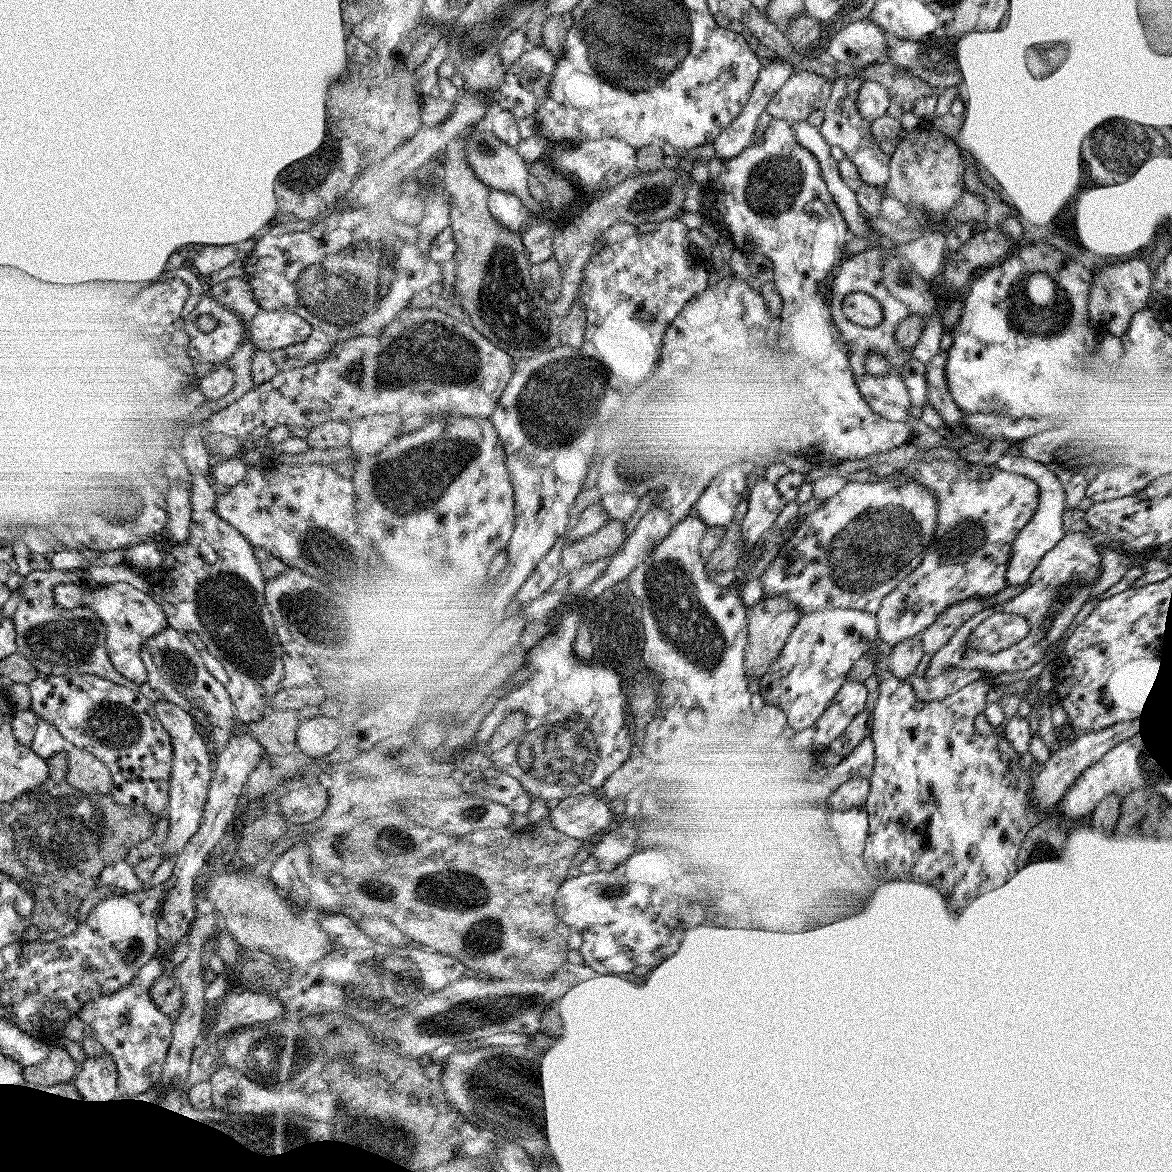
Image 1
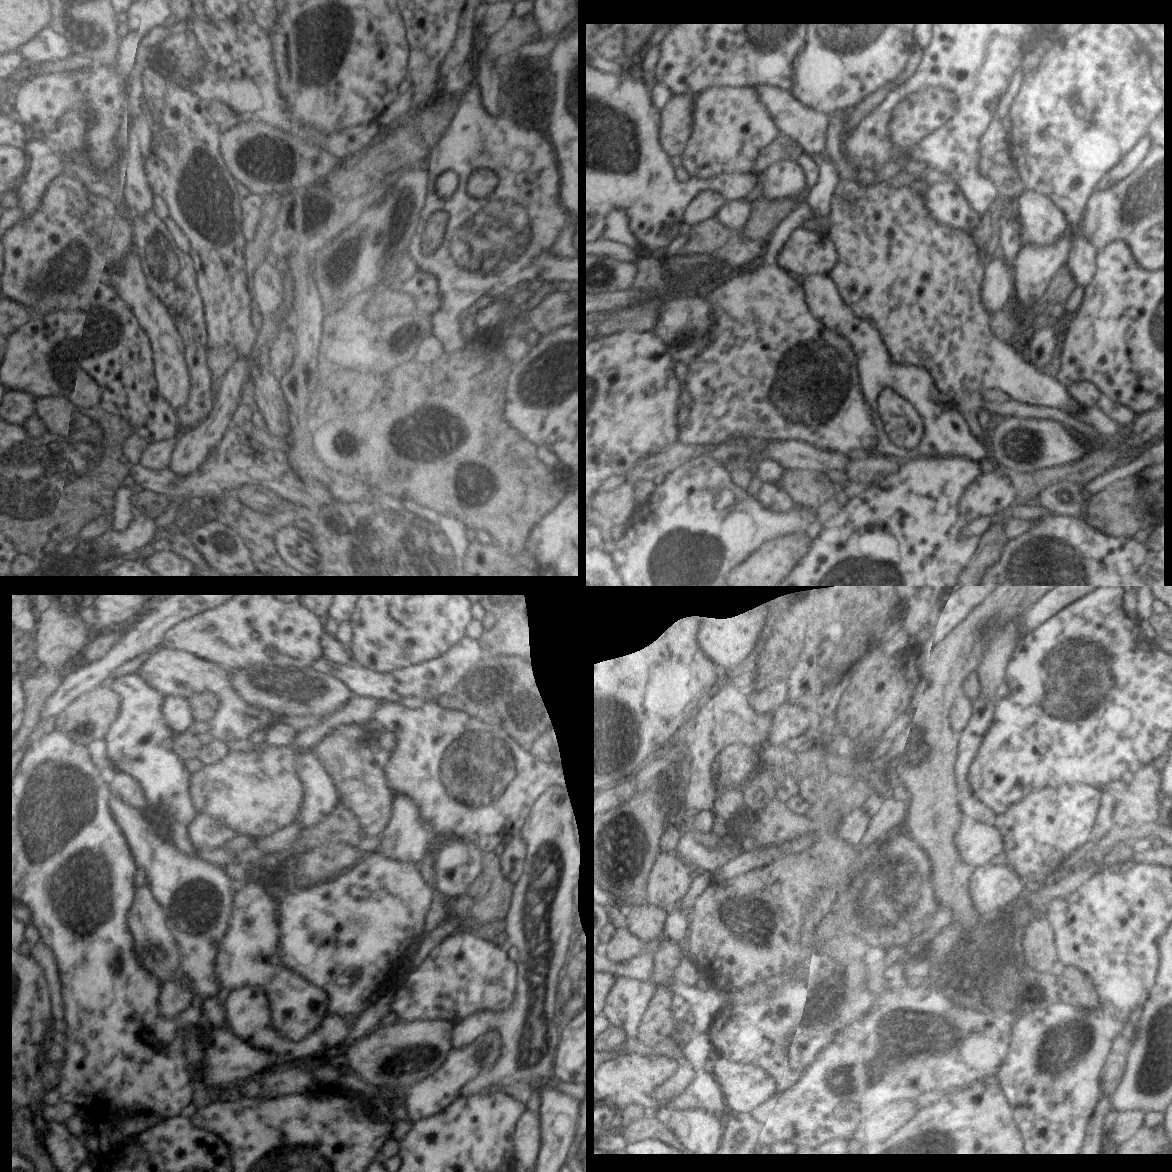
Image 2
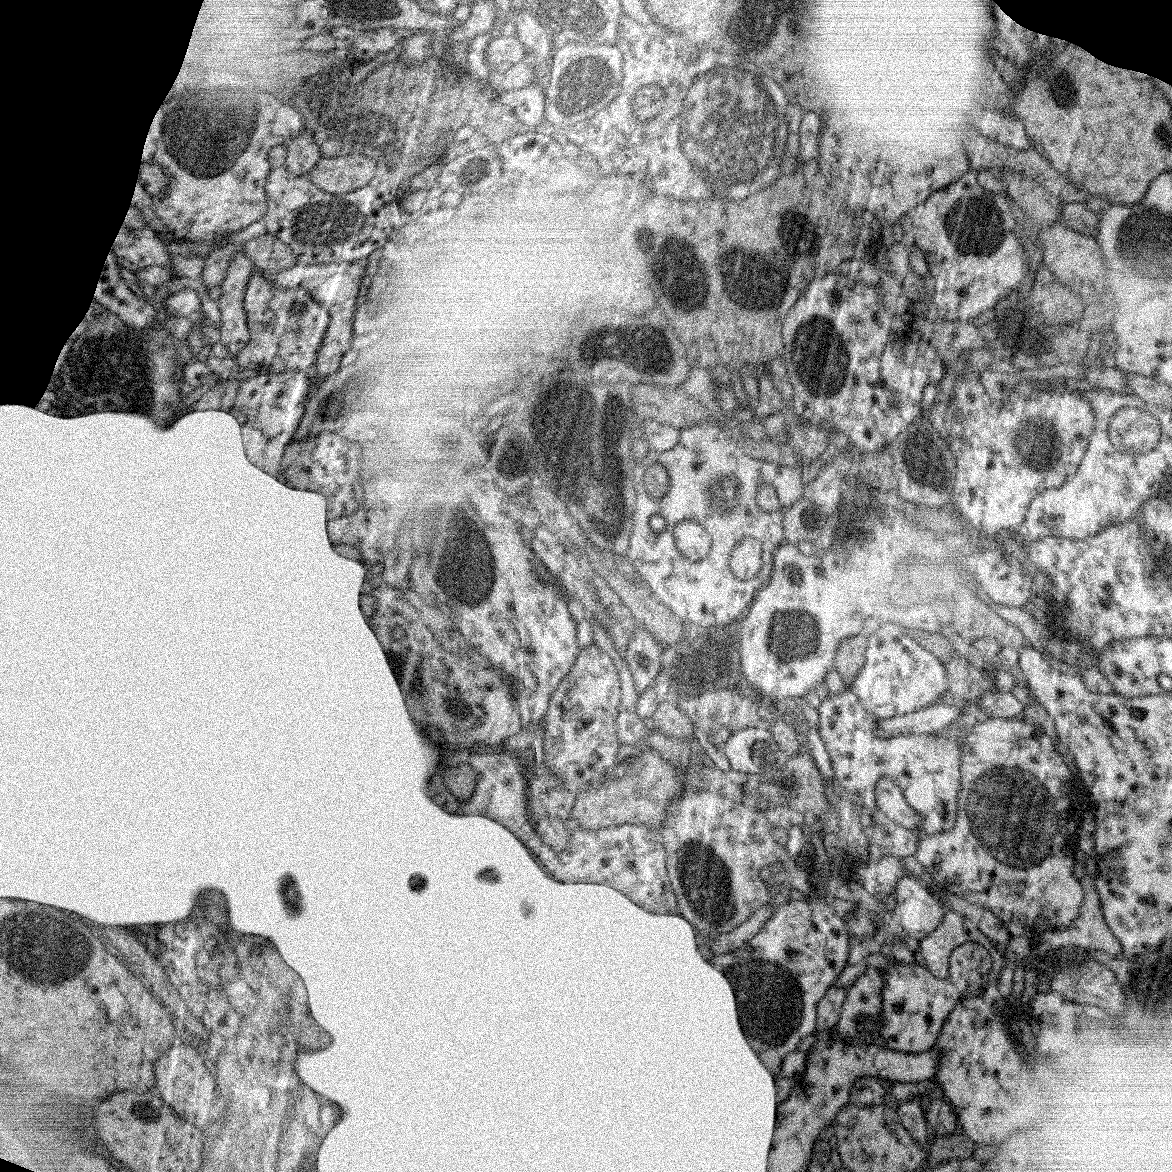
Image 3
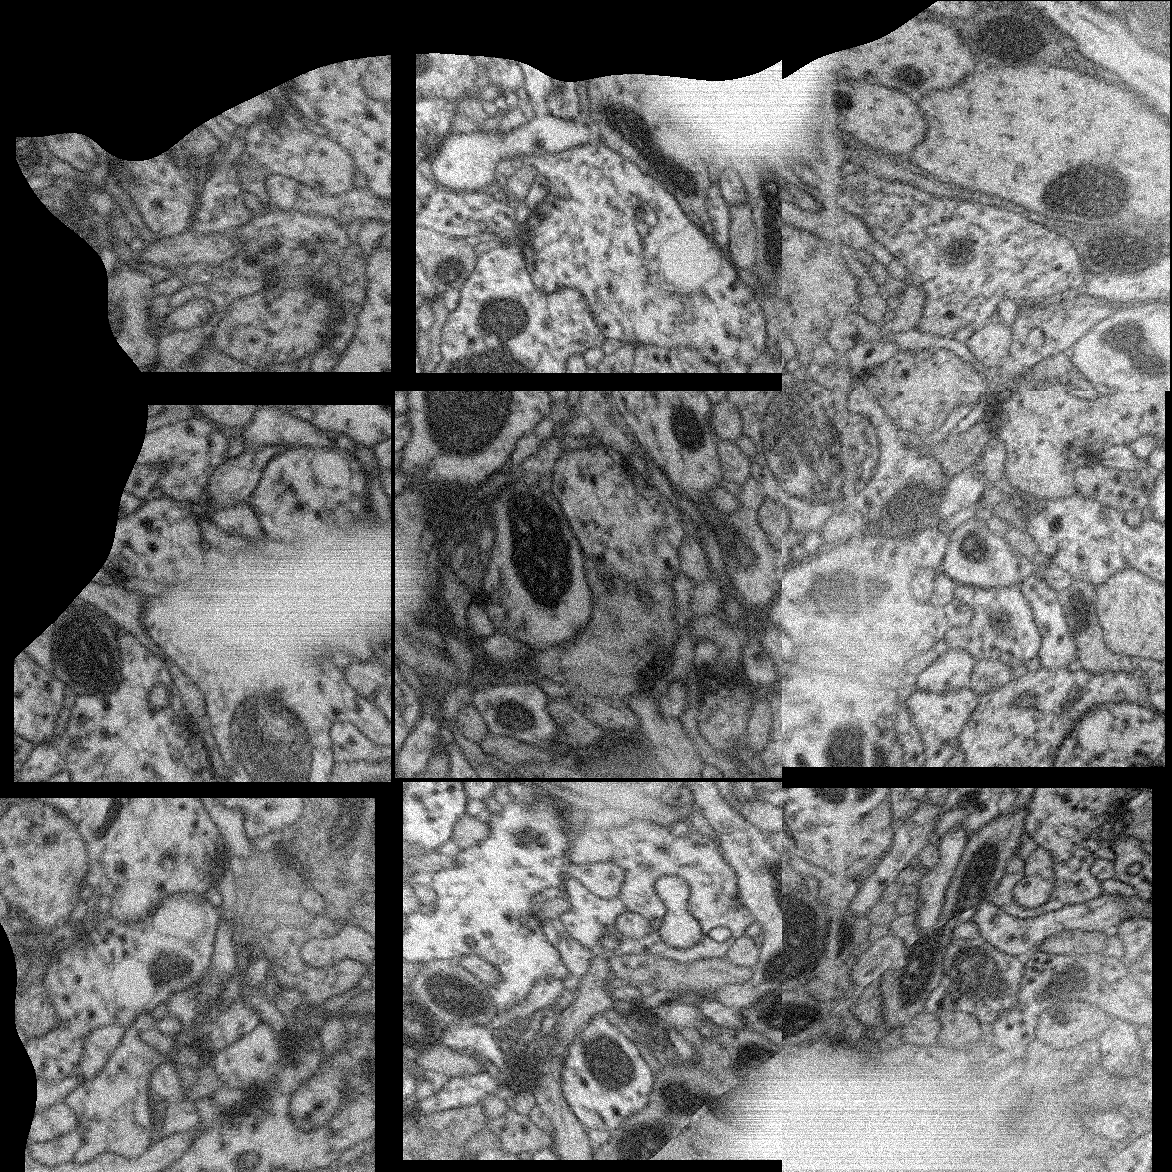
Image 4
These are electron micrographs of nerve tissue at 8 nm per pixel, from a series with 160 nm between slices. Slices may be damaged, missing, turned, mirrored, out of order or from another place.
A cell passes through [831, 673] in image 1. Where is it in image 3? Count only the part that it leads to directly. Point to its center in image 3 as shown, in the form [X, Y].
[903, 675]

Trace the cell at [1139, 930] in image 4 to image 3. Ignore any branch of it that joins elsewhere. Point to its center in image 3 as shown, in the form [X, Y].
[235, 334]

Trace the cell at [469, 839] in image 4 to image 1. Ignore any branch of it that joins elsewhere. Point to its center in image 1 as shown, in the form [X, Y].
[771, 622]

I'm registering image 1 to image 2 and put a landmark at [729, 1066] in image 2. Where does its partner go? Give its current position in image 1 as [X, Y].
[264, 304]

